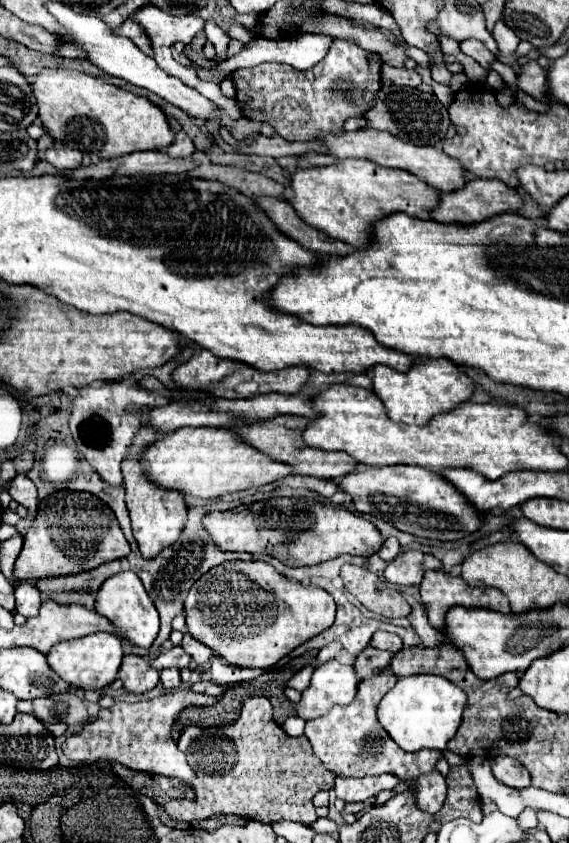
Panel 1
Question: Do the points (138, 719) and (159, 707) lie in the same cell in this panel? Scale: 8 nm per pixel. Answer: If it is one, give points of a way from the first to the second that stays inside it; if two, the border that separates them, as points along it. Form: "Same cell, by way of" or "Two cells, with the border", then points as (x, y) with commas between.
Same cell, by way of (148, 715)

